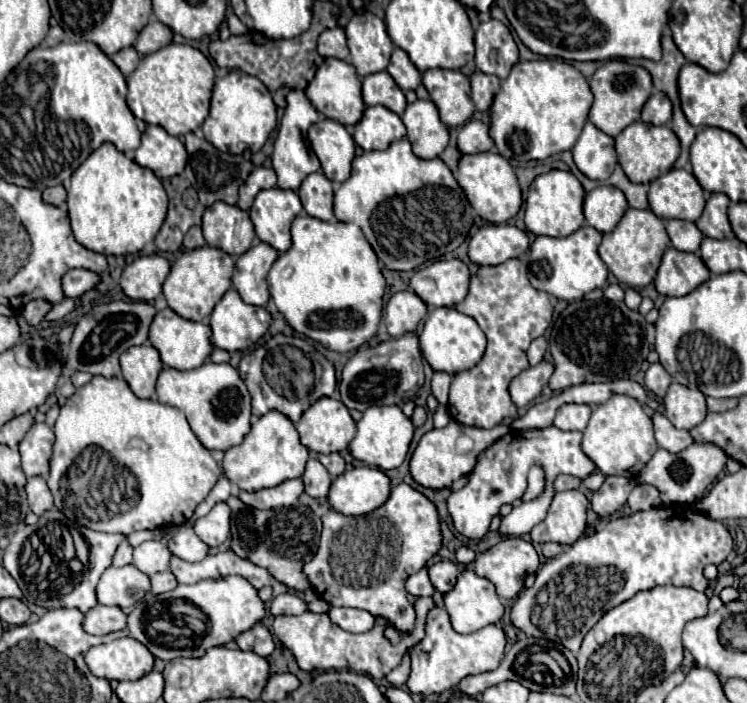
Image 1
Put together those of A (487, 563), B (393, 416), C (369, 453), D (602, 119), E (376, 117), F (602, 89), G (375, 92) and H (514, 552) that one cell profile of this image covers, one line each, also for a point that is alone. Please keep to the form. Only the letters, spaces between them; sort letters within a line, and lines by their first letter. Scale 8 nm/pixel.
A H
B C
D F
E
G

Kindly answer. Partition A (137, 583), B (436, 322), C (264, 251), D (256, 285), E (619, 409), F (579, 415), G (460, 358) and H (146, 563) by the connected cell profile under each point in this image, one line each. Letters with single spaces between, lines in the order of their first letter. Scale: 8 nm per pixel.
A
B G
C D
E
F
H

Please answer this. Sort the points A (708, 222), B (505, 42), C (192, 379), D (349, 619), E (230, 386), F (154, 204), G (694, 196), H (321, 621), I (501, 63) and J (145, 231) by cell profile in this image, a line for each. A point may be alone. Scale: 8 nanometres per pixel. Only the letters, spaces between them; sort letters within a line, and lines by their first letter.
A
B I
C E
D
F J
G
H

